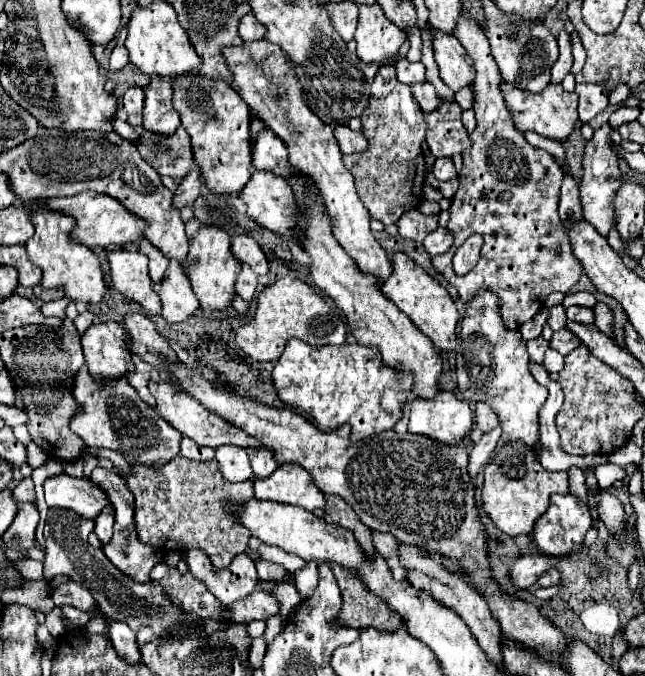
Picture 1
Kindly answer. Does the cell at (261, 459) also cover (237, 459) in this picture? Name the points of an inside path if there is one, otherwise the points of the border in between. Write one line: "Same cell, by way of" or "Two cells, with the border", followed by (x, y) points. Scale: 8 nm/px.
Two cells, with the border (247, 450), (250, 465), (252, 466), (253, 471), (251, 480)

